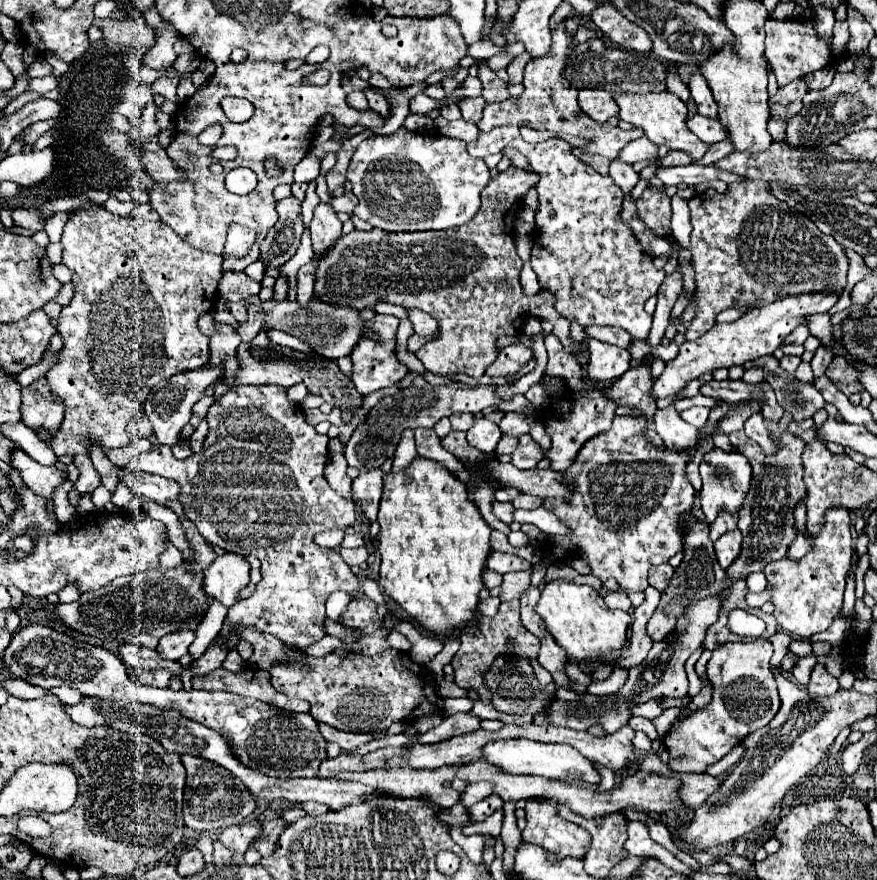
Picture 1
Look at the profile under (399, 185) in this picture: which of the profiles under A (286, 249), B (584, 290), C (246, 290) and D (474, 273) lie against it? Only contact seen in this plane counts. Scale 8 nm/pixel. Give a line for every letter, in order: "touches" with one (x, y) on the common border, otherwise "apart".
A: apart
B: touches (471, 155)
C: apart
D: touches (439, 229)

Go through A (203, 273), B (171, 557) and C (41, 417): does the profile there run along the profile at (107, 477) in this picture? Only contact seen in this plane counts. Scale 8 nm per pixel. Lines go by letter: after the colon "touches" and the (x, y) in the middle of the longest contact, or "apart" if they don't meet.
A: touches (99, 446)
B: apart
C: apart

